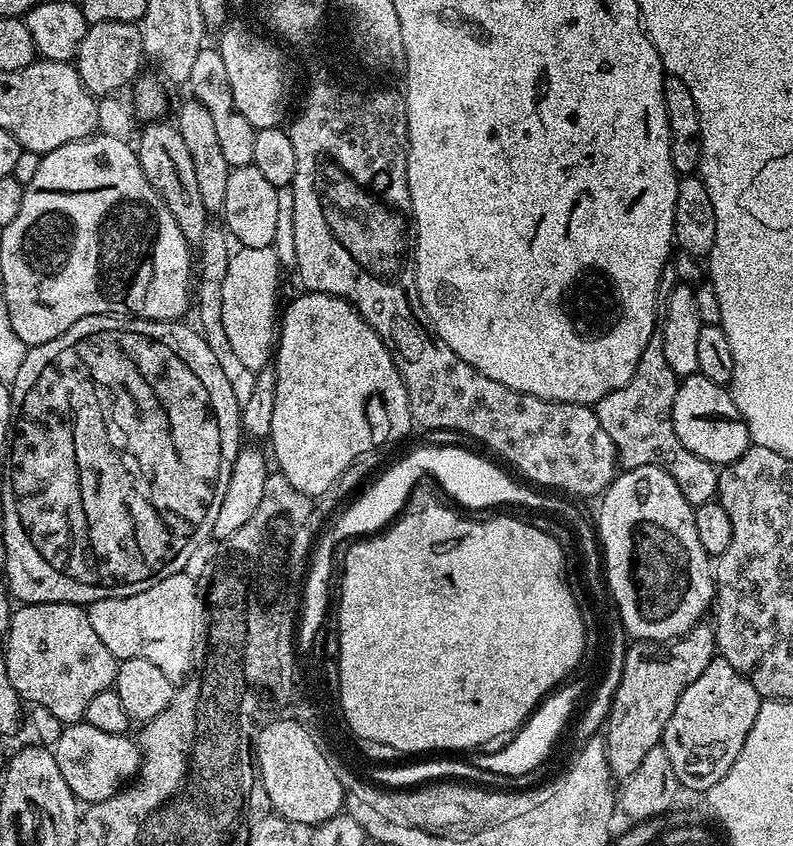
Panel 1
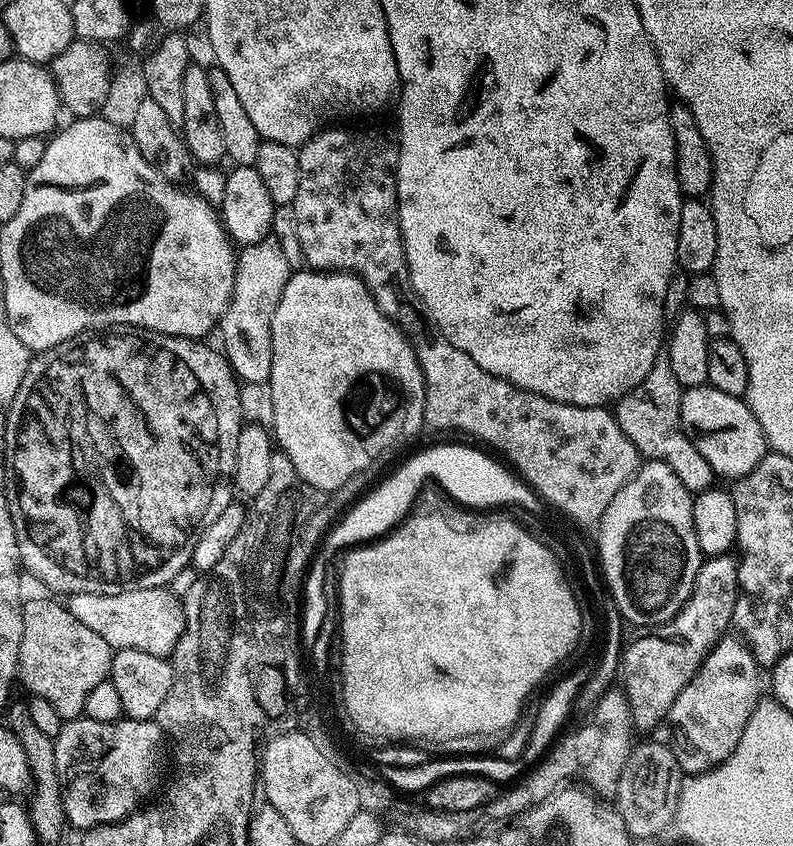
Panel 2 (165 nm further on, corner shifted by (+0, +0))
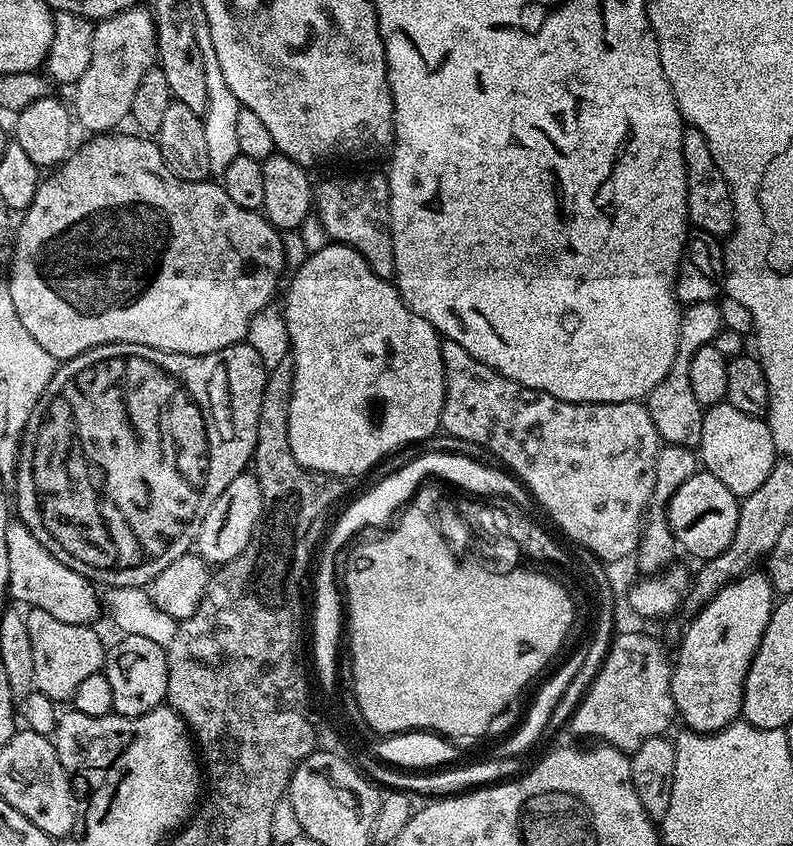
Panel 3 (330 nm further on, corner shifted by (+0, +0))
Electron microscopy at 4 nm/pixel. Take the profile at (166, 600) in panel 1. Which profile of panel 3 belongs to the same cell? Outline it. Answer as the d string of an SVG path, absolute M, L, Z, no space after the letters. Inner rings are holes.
M18 518L6 526L6 558L10 561L8 590L17 605L28 604L29 609L46 610L46 614L58 618L58 622L71 624L92 626L97 623L95 620L100 612L102 616L102 604L96 601L97 589L93 581L70 570L70 566L62 566L62 562L58 562L58 558L40 545L38 538L34 538L34 534L30 534L30 530Z

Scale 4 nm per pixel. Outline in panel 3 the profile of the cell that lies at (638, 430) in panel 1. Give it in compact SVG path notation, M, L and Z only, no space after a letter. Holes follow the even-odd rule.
M698 302L697 304L689 304L683 309L680 317L680 337L678 338L674 367L670 370L670 374L666 374L666 378L662 378L662 382L658 382L658 386L654 386L654 390L646 398L648 413L650 418L654 418L654 426L664 444L677 444L693 450L700 447L705 409L698 402L698 398L694 398L688 367L692 361L692 355L716 335L719 324L719 303Z

